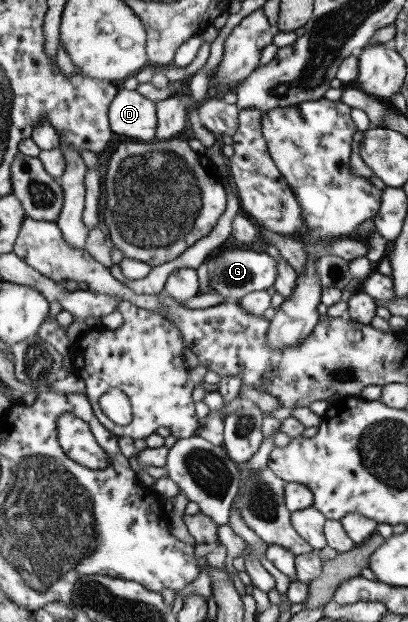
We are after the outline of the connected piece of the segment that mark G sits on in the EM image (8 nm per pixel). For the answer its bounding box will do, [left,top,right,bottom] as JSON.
[208,249,277,302]

